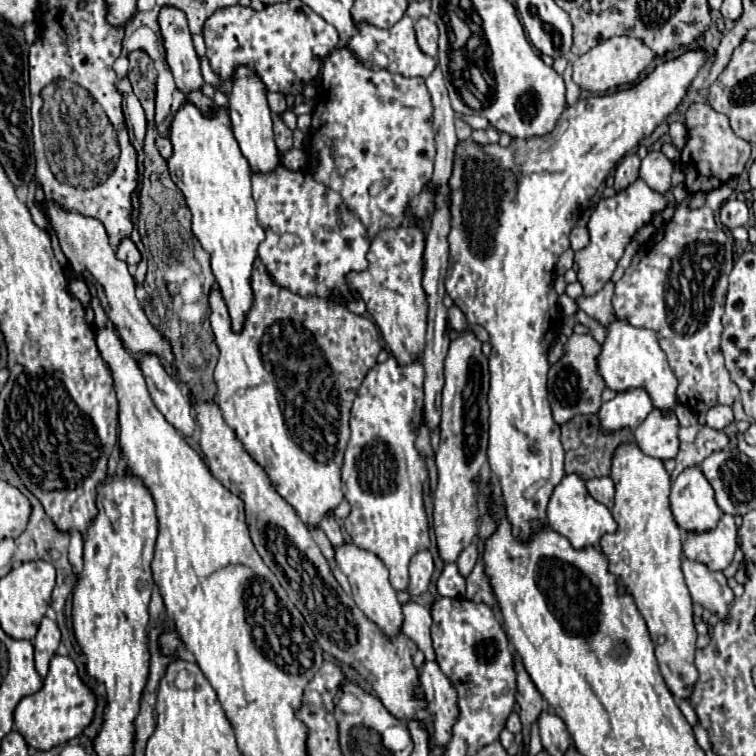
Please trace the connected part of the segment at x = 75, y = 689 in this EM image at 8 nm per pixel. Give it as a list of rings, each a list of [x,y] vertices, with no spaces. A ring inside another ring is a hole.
[[[54,656],[42,690],[20,700],[14,710],[14,726],[28,746],[36,750],[52,750],[82,734],[96,712],[96,696],[78,676],[78,668],[70,656]]]

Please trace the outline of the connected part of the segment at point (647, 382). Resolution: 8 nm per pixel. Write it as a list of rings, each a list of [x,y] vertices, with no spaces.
[[[614,320],[606,328],[606,342],[604,342],[600,358],[598,358],[598,370],[600,370],[606,386],[614,392],[642,388],[650,394],[656,410],[674,412],[674,408],[678,406],[678,402],[676,402],[678,382],[668,366],[666,354],[660,348],[654,330],[634,328],[622,320]]]

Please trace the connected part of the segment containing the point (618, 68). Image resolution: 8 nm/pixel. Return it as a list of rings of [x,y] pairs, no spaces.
[[[614,36],[614,38],[598,44],[590,52],[582,54],[580,58],[576,58],[572,78],[582,90],[594,92],[594,94],[604,94],[612,88],[632,84],[650,66],[652,60],[654,60],[652,50],[648,46],[644,46],[640,40],[628,38],[628,36]]]

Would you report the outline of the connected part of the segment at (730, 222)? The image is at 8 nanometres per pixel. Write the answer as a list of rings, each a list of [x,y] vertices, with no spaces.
[[[730,198],[722,204],[722,210],[720,210],[720,220],[726,228],[738,228],[738,226],[746,226],[748,224],[748,216],[750,216],[750,210],[748,210],[748,204],[746,202],[740,202],[736,198]]]

